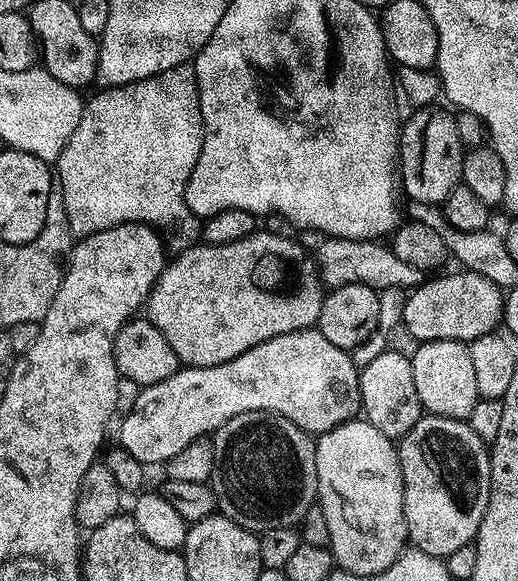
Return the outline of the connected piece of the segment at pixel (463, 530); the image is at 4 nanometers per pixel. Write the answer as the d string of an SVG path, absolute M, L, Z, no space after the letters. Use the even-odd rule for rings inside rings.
M425 414L419 422L415 422L415 426L411 426L406 436L401 437L399 455L403 478L403 514L409 531L408 543L412 547L438 558L446 558L476 541L479 522L483 522L489 497L489 454L486 441L480 440L463 420Z

